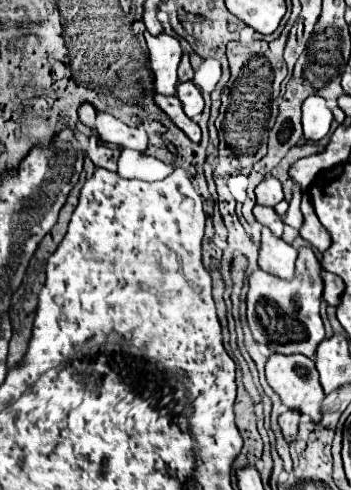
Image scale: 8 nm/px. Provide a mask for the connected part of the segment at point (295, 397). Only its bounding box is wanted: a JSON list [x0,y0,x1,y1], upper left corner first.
[265,353,323,423]

